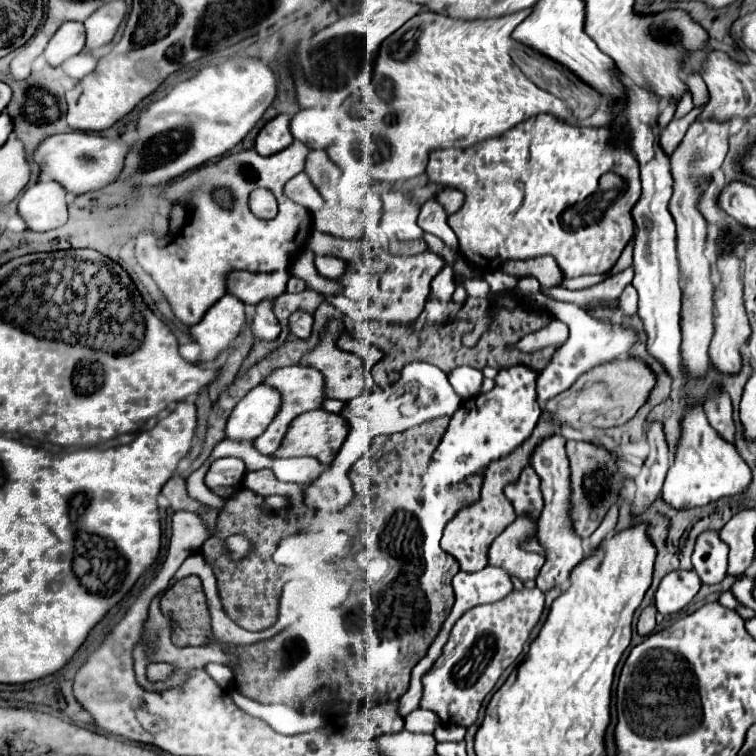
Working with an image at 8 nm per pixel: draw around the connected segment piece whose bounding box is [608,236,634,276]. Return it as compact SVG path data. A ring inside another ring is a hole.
M634 236L627 245L627 247L625 247L625 249L623 250L623 253L621 254L615 265L609 270L608 272L609 276L613 276L632 265L633 244L634 244Z

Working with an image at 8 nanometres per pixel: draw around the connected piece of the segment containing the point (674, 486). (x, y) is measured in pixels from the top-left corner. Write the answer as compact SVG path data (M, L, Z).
M703 407L687 409L683 419L683 435L677 447L675 463L667 473L661 499L675 509L693 509L719 501L721 497L733 497L743 493L753 481L751 467L743 461L731 443L725 443L705 417Z

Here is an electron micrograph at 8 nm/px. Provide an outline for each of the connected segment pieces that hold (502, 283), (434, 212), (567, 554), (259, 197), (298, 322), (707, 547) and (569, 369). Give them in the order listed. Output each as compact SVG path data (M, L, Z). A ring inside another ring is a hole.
M502 271L488 273L484 277L490 286L491 292L499 292L502 290L513 289L516 287L519 279L517 277L507 275Z
M429 199L421 207L417 225L427 233L437 235L439 239L443 239L449 247L453 247L457 251L457 237L453 235L453 229L447 225L447 213L445 213L445 209L441 207L441 203L437 199Z
M559 433L549 435L535 447L531 455L531 465L541 477L541 491L545 497L545 509L539 519L539 531L537 531L539 543L545 547L545 553L547 553L545 565L541 567L537 577L537 587L541 591L549 591L556 586L566 591L570 586L569 576L573 567L585 557L583 541L573 533L571 519L569 519L569 463L565 455L565 441L567 439Z
M256 189L249 197L249 207L253 215L262 219L272 219L278 212L275 196L267 189Z
M297 311L297 313L293 313L293 315L289 317L289 329L295 331L295 335L297 335L299 339L309 337L311 325L313 325L313 315L309 315L309 313Z
M705 531L697 537L693 551L693 569L705 585L721 583L727 575L727 547L717 531Z
M541 293L527 295L527 299L531 299L531 303L549 307L553 311L553 315L557 315L569 327L569 339L563 343L563 347L557 351L557 355L553 355L553 363L549 363L549 367L545 371L541 371L541 375L537 379L537 401L541 404L541 407L544 407L549 399L569 389L579 375L593 369L595 365L613 361L613 359L617 359L621 355L627 357L631 347L639 339L639 333L635 329L631 329L631 327L627 327L623 323L605 323L605 321L589 315L587 311L583 311L575 303L553 301L553 299L543 297ZM631 331L635 331L635 335L631 335Z

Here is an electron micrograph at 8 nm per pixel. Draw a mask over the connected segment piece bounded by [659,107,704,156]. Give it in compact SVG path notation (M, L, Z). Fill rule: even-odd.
M694 107L685 117L673 119L667 127L661 131L659 145L667 155L670 156L678 147L689 125L691 125L703 109L703 107Z

